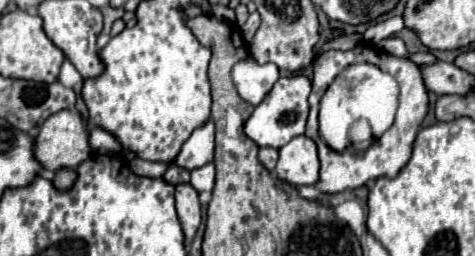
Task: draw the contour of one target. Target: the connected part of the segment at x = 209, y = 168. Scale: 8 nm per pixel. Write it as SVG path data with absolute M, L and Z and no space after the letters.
M208 163L200 169L194 169L192 171L192 179L190 179L190 185L200 193L200 191L212 191L214 187L214 165Z

